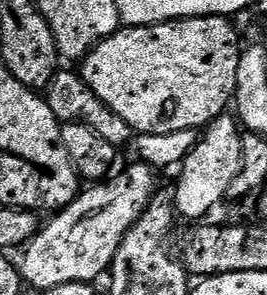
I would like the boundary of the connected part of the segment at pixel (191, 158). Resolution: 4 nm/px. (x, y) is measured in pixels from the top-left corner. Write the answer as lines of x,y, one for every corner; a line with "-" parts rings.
231,113
218,115
202,132
195,147
183,160
181,170
178,172
179,184
176,185
175,191
173,190
175,209
182,218
184,215
187,219
195,219
191,221
206,220
203,218
222,199
224,201
228,198
233,179
241,173
242,169
242,141
240,124
236,116

